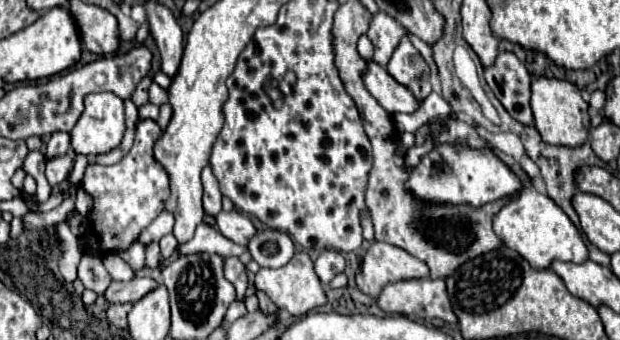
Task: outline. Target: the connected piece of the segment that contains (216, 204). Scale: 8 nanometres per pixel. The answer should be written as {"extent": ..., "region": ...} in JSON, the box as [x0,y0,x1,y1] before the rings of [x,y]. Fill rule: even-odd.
{"extent":[202,166,222,218],"region":[[[210,166],[202,170],[202,184],[204,184],[204,210],[208,216],[216,218],[218,212],[222,210],[222,194]]]}

